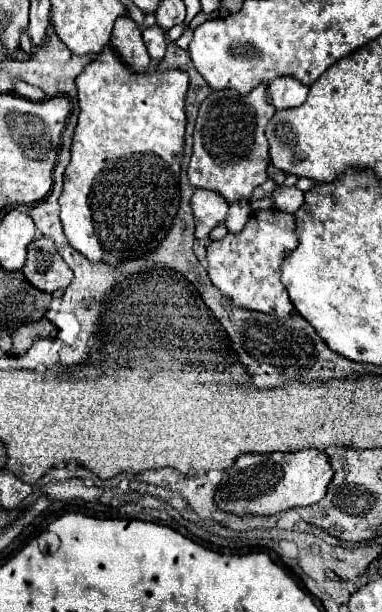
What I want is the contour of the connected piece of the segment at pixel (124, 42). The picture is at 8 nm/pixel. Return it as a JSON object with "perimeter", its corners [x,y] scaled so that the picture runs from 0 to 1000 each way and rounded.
{"perimeter":[[[317,26],[317,33],[301,33],[291,75],[338,114],[348,114],[359,121],[385,114],[390,98],[395,98],[390,85],[374,72],[364,42],[338,26]]]}

